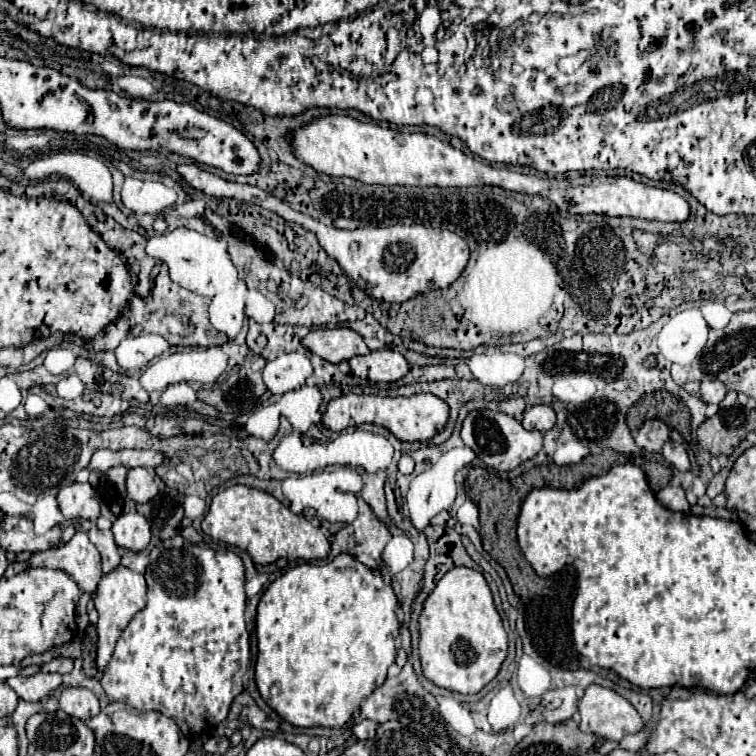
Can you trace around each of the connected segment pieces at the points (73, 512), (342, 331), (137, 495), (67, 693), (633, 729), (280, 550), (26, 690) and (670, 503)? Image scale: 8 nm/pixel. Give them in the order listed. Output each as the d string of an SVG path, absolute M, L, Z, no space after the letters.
M67 483L59 487L57 503L65 519L89 519L99 517L99 501L89 483Z
M349 327L313 329L301 339L301 345L329 363L341 363L355 355L369 353L369 347L363 343L361 335Z
M143 467L129 469L129 473L127 473L127 495L135 503L145 503L157 495L159 483L161 483L161 479L155 475L155 471L149 471Z
M71 687L61 693L61 709L67 715L73 715L77 719L87 719L95 713L99 713L99 699L95 697L93 691L83 689L83 687Z
M589 685L579 701L581 731L597 733L605 739L621 741L629 733L637 733L643 727L643 719L637 709L619 693L601 685Z
M247 485L227 487L225 491L217 493L211 499L209 511L201 521L201 529L209 537L235 545L241 551L249 553L253 563L261 565L273 563L281 557L313 561L313 559L325 559L329 555L327 535L319 527L315 527L303 515L291 513L273 495Z
M35 673L31 677L13 677L7 681L15 693L25 701L41 701L49 697L53 691L57 691L63 683L63 677L59 673Z
M667 485L657 493L657 499L671 511L681 511L681 513L689 513L689 503L685 499L685 489Z

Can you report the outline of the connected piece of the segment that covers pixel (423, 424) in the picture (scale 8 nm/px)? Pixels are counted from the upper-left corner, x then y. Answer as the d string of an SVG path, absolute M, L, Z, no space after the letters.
M347 393L327 403L323 415L323 427L331 431L343 431L361 423L375 423L387 427L399 441L425 441L435 433L443 431L449 417L449 407L445 401L431 393L419 393L411 397L379 397L379 395L359 395Z

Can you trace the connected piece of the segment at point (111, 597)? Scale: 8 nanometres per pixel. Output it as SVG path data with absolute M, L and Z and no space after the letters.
M117 565L111 573L105 573L101 577L99 587L97 587L95 595L93 595L93 603L95 603L95 609L99 613L99 621L97 621L97 635L99 635L99 641L97 641L97 669L99 671L103 671L107 667L121 631L127 627L131 617L137 611L143 609L143 605L145 605L145 591L147 591L145 577L141 573L131 571L125 565Z

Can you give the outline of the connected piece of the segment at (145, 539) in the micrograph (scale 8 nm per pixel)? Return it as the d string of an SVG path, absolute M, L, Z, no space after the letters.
M131 511L113 523L113 537L119 547L129 551L141 551L149 545L151 525L141 513Z

